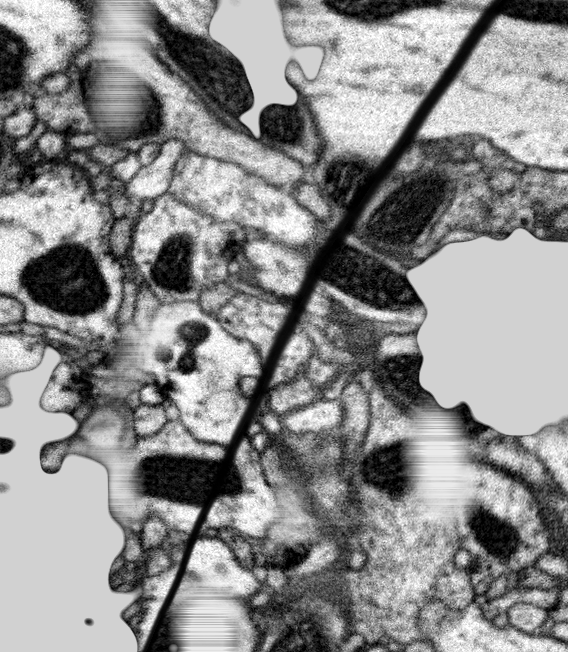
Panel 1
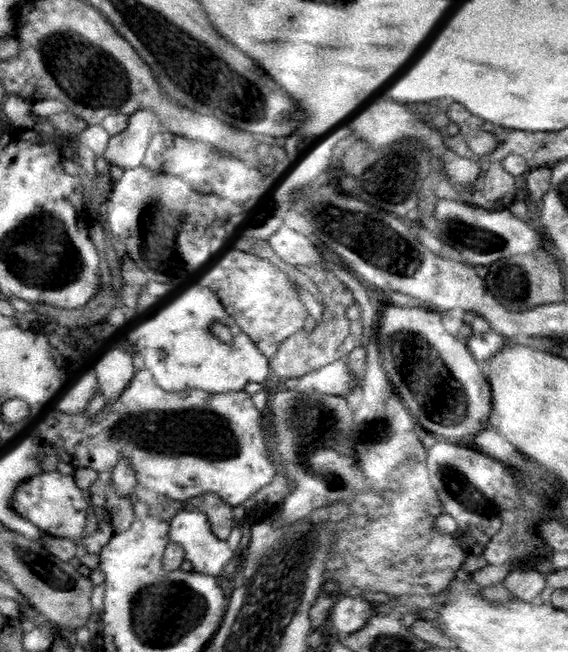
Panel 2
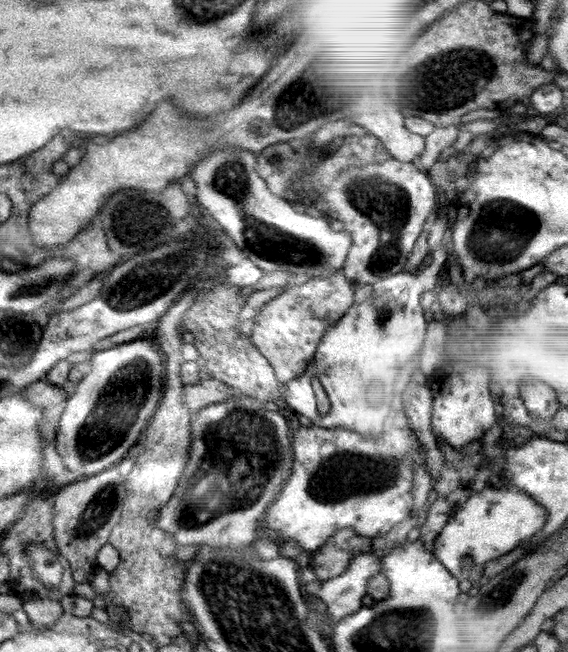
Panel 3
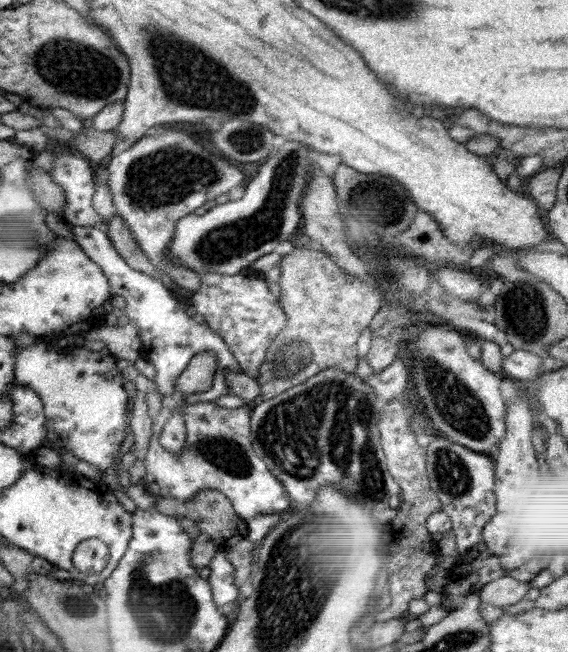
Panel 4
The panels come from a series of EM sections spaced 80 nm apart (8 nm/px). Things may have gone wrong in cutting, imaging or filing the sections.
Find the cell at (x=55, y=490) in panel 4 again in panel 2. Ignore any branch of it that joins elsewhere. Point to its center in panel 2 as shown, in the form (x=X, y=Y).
(x=54, y=502)

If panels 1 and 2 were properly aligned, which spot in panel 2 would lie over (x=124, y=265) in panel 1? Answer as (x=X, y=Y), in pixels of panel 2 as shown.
(x=104, y=241)

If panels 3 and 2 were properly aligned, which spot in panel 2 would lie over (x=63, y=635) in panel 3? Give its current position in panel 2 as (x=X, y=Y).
(x=501, y=612)

